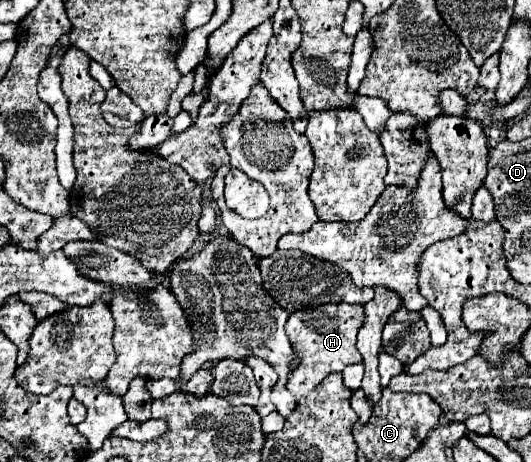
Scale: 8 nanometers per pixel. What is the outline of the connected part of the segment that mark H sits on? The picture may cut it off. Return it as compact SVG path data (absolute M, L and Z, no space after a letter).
M328 303L290 313L286 321L286 335L290 337L292 347L296 351L298 367L292 369L292 375L288 375L288 391L292 391L296 399L302 399L310 391L314 391L328 373L344 371L346 365L362 361L356 349L356 333L362 327L362 323L364 323L362 305L348 303Z

